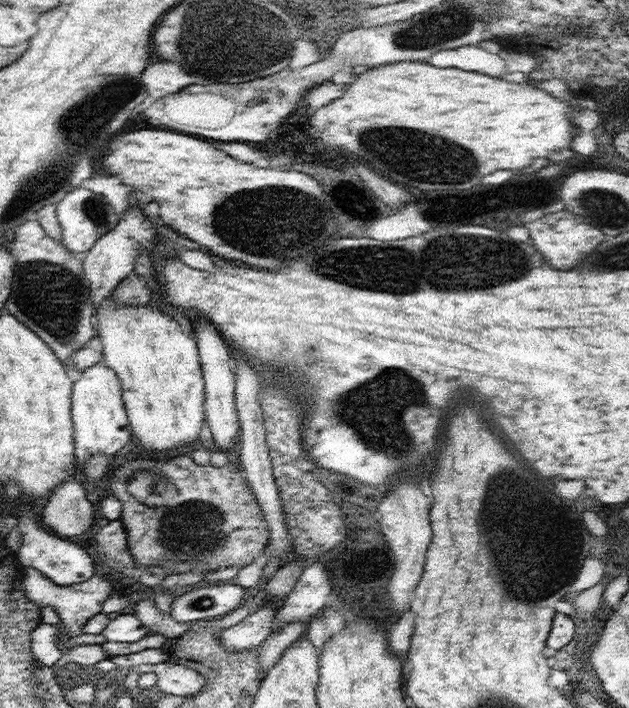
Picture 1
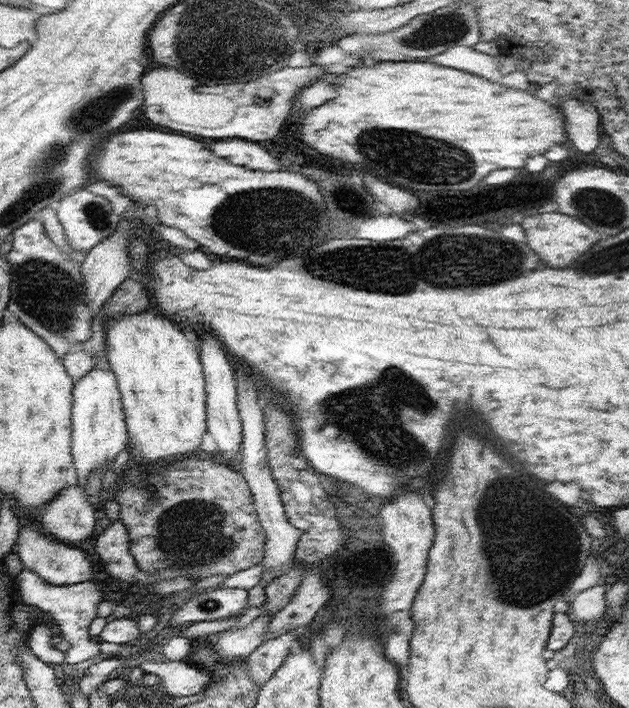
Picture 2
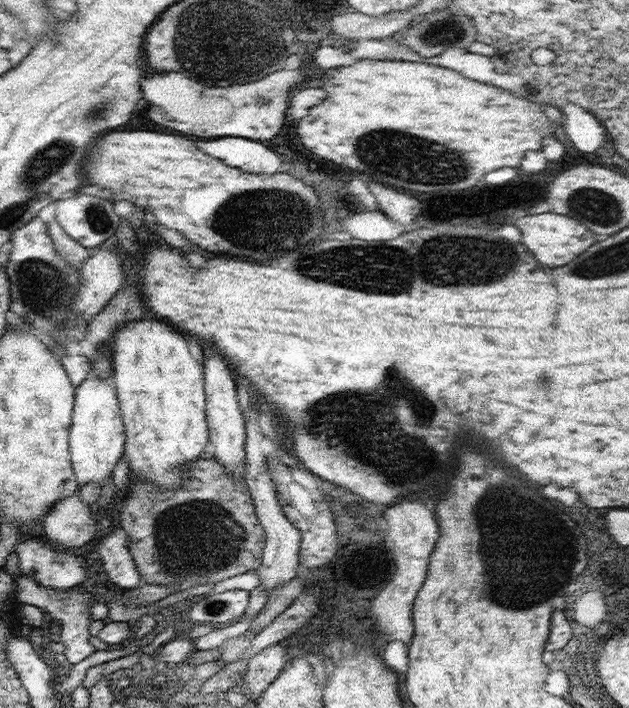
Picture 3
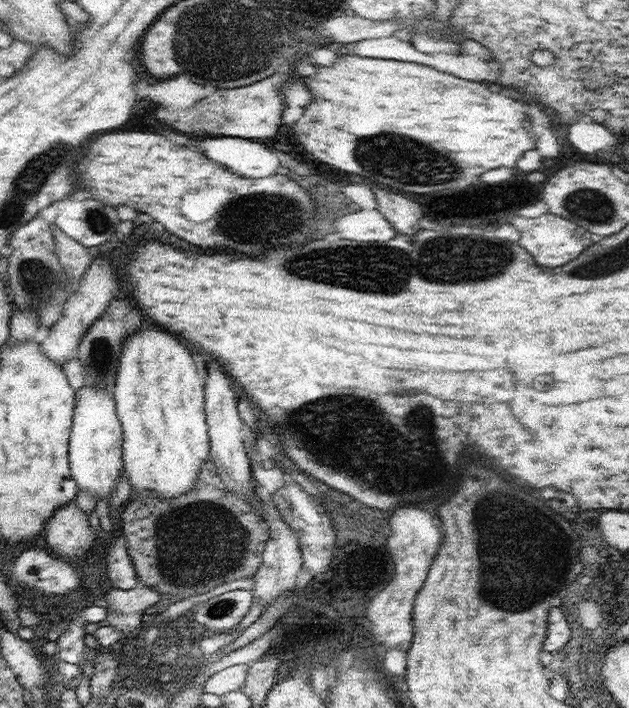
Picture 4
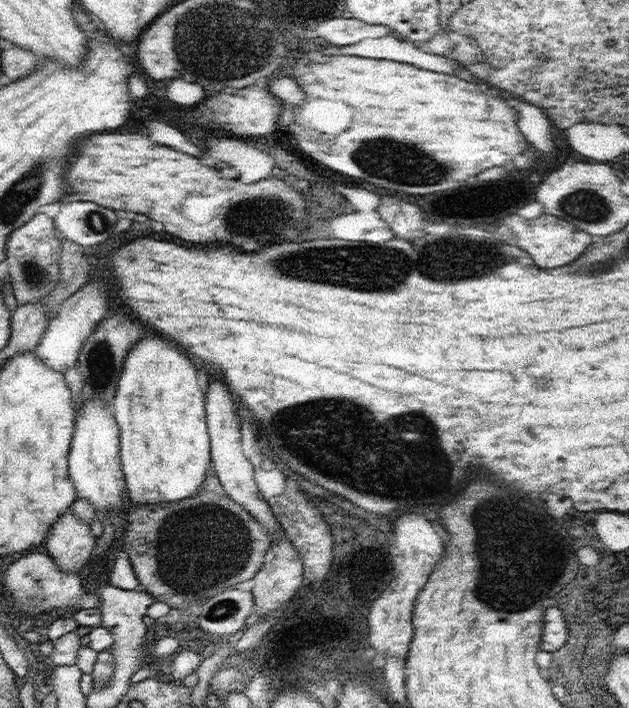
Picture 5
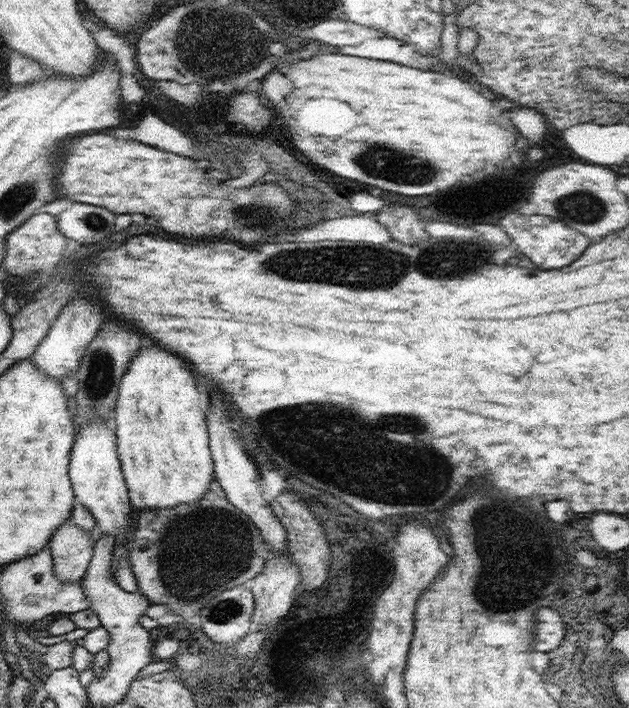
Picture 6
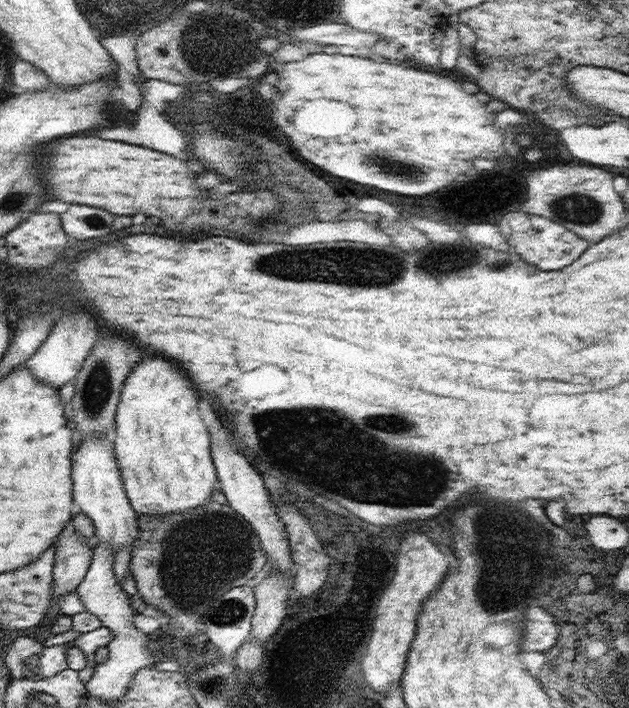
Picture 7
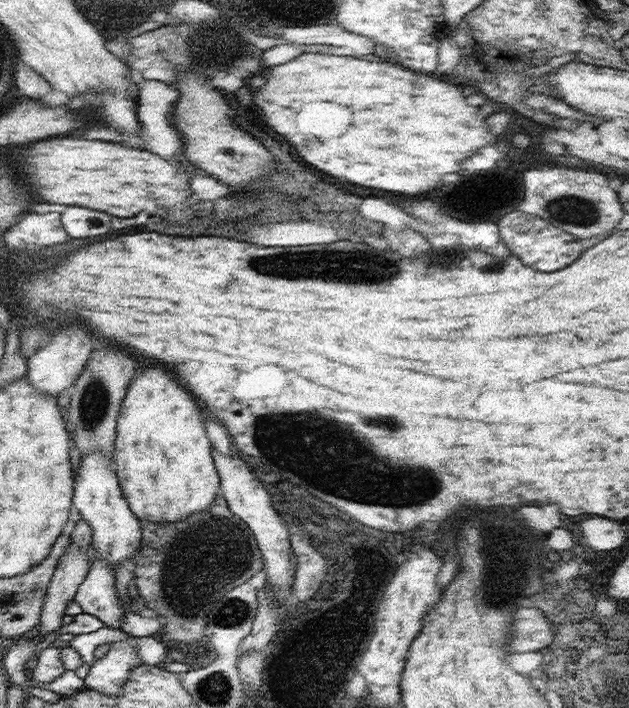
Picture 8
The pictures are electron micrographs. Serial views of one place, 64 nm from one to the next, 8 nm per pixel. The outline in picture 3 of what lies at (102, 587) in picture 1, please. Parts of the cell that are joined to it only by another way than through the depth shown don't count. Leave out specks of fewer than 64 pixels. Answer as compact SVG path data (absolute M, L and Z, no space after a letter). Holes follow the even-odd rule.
M18 575L14 579L14 592L22 604L37 606L44 613L48 612L54 620L60 622L62 629L59 630L60 642L66 646L64 656L70 664L77 664L96 652L96 648L90 643L90 624L92 624L92 598L82 584L68 589L48 588L40 585L30 575Z

